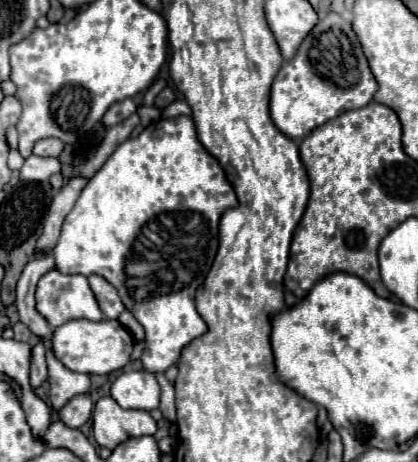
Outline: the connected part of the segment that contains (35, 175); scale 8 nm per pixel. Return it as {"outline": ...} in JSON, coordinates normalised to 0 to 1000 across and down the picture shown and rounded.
{"outline":[[[74,335],[60,344],[60,357],[45,374],[55,392],[112,392],[122,379],[146,374],[146,353],[136,340]]]}

